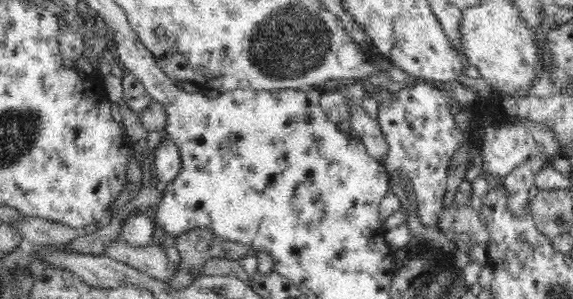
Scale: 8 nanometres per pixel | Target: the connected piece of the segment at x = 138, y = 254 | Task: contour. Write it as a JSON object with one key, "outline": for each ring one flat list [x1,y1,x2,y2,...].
{"outline":[[115,240,106,247,103,254,167,283,181,267,169,262,165,249,156,244,135,247,125,241]]}

